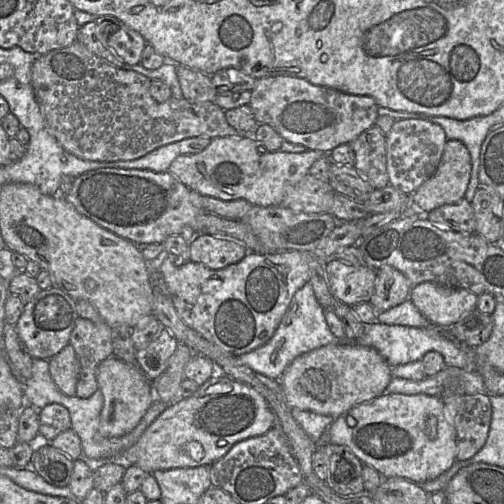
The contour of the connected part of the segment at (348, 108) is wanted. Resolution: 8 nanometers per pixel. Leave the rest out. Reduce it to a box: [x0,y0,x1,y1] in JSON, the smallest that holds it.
[248,75,378,153]

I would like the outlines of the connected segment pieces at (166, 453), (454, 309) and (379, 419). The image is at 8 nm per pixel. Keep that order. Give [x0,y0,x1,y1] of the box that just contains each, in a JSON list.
[[105,376,274,473],[409,282,478,328],[326,393,456,484]]

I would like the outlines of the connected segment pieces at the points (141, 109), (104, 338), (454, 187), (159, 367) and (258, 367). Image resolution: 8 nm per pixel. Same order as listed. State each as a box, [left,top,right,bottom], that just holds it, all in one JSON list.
[[31,40,251,162],[69,317,113,398],[410,140,471,215],[136,328,178,381],[237,281,354,379]]

